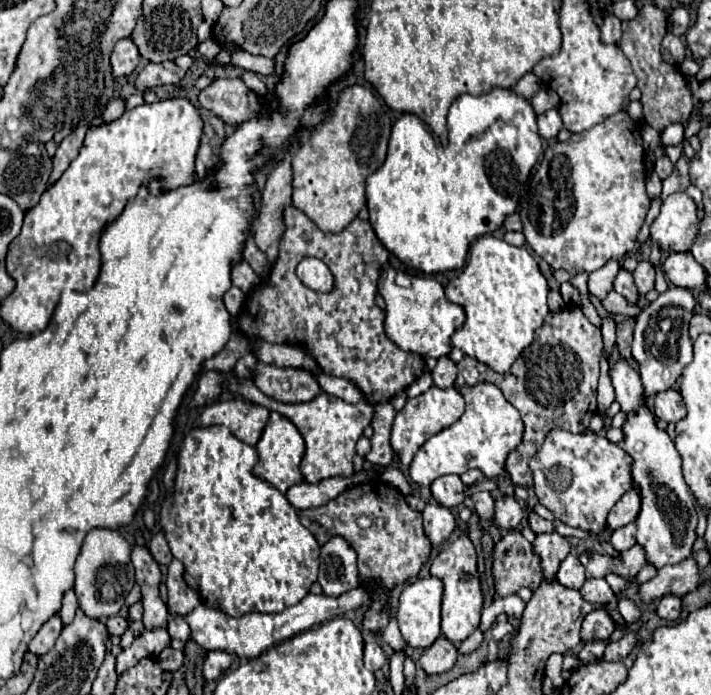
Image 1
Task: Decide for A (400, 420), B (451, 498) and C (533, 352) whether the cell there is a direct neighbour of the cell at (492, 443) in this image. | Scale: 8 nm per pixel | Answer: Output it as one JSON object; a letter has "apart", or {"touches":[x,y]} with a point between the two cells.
{"A":{"touches":[441,429]},"B":{"touches":[443,475]},"C":{"touches":[511,404]}}

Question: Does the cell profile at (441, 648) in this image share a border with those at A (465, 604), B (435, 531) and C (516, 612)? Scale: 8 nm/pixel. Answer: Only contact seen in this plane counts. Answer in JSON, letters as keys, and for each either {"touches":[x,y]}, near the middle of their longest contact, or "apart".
{"A":{"touches":[448,640]},"B":"apart","C":"apart"}

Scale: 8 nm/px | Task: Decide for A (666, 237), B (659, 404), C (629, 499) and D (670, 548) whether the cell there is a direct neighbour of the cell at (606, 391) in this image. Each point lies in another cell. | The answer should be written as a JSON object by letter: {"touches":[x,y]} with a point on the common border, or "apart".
{"A":"apart","B":"apart","C":"apart","D":{"touches":[612,384]}}

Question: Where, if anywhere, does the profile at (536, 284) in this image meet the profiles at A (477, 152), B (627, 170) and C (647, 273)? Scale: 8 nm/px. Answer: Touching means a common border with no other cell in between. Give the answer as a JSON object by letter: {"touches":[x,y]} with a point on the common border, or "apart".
{"A":{"touches":[469,249]},"B":{"touches":[531,251]},"C":"apart"}

